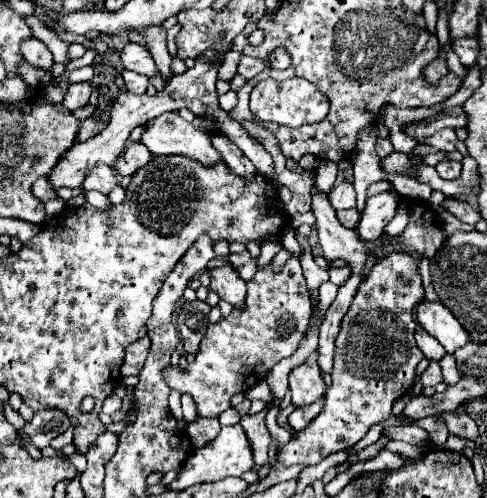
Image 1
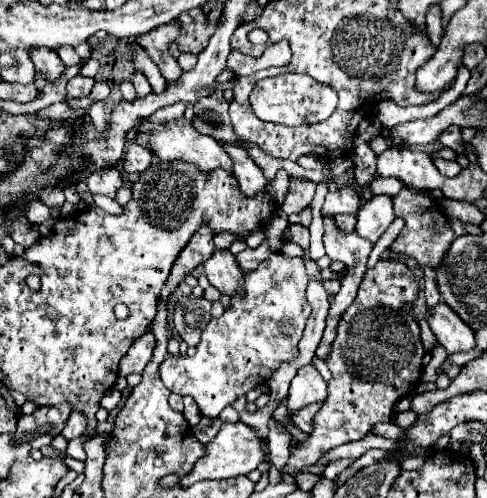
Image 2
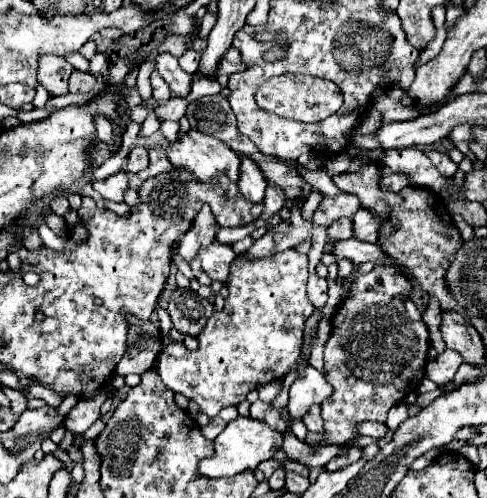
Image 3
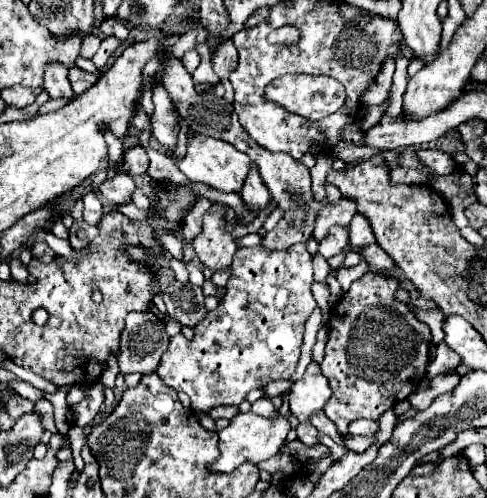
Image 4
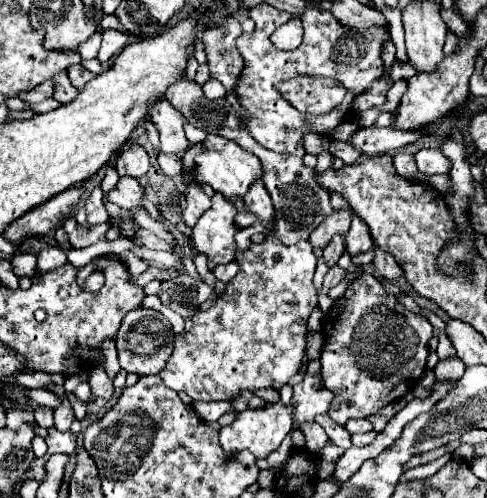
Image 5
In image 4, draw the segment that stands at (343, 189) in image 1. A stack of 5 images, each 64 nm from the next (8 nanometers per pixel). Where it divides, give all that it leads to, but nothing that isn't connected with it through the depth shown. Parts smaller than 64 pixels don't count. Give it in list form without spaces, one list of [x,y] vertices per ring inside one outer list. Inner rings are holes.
[[[342,198],[336,204],[326,202],[324,212],[320,212],[320,220],[316,220],[316,228],[314,228],[312,238],[316,242],[322,242],[328,236],[328,230],[332,226],[344,226],[346,228],[350,224],[354,212],[356,212],[356,204],[352,200]]]

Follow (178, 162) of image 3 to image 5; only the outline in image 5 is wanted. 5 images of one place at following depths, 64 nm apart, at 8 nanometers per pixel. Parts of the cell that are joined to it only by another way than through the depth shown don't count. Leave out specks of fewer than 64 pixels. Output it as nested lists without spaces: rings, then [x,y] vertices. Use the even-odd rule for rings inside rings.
[[[208,136],[204,140],[204,146],[206,146],[206,154],[196,156],[196,176],[200,176],[200,180],[210,184],[214,190],[224,192],[226,198],[232,198],[232,196],[244,198],[246,192],[250,190],[250,186],[254,182],[262,180],[264,170],[262,170],[262,164],[260,164],[258,156],[244,150],[234,140],[228,140],[224,136]]]

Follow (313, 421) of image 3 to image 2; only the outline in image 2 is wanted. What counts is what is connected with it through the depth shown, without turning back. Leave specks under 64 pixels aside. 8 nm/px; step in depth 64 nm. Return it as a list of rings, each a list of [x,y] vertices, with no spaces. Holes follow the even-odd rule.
[[[310,404],[310,406],[302,408],[300,412],[292,414],[292,420],[302,432],[310,432],[310,430],[314,430],[314,416],[318,410],[320,410],[320,404]]]

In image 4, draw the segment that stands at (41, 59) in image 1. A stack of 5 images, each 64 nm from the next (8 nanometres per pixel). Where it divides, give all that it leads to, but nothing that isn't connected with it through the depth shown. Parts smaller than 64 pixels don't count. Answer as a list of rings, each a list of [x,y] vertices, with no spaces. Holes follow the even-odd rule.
[[[53,62],[46,65],[44,73],[44,86],[51,98],[74,98],[68,79],[69,66]]]

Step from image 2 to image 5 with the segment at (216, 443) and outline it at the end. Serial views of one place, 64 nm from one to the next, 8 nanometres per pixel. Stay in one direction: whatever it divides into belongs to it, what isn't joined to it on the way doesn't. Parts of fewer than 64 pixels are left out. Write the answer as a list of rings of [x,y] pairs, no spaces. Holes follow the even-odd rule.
[[[264,404],[262,408],[246,408],[244,412],[238,414],[238,418],[220,430],[220,444],[226,452],[236,454],[240,450],[250,450],[256,458],[266,458],[272,450],[280,446],[280,442],[286,438],[286,434],[292,430],[292,404]]]

